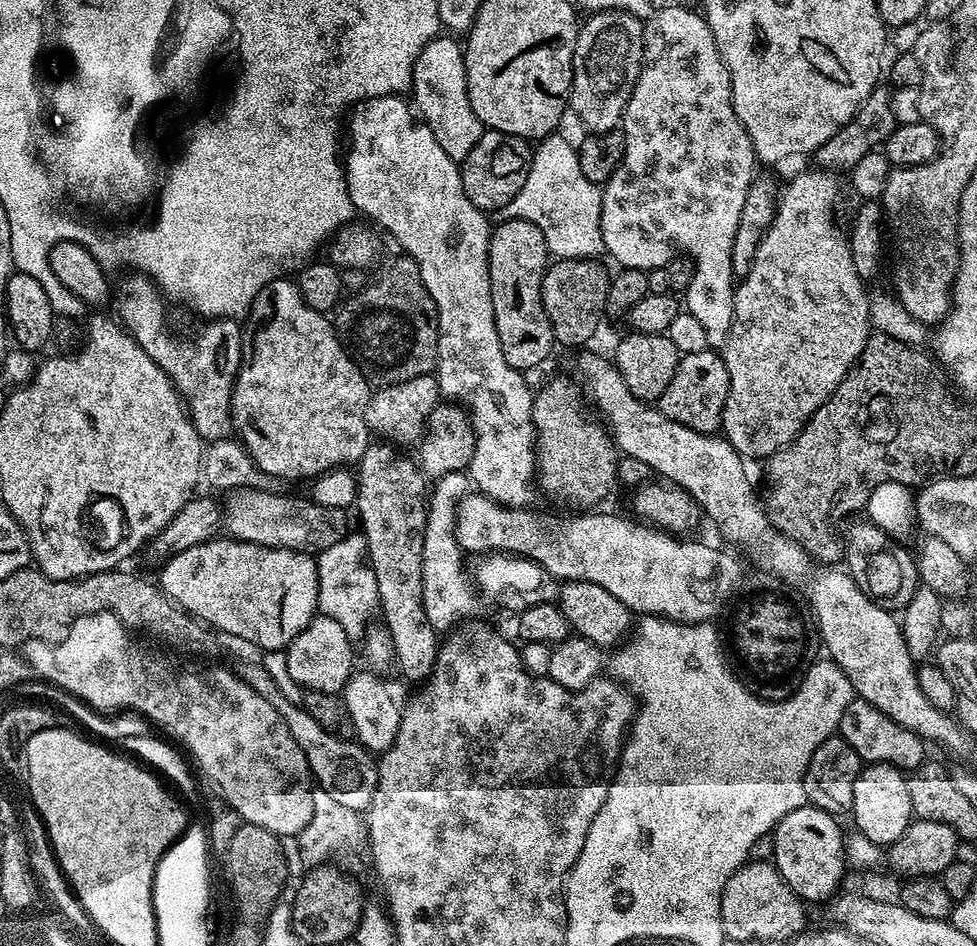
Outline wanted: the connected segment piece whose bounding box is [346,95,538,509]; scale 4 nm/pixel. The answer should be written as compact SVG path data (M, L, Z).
M398 95L379 96L378 98L363 100L361 104L357 104L355 108L351 109L350 115L347 117L346 175L352 207L359 215L361 212L362 215L369 216L369 218L364 218L371 221L373 225L379 226L385 233L388 231L404 247L403 251L411 256L412 261L418 266L418 270L422 274L422 282L426 286L430 298L434 298L434 306L438 310L438 342L442 353L442 368L445 368L444 376L442 375L442 392L449 401L455 402L464 409L468 419L471 420L472 432L475 436L473 457L470 458L466 469L469 481L474 485L475 491L479 495L489 496L494 502L505 504L508 508L527 509L529 507L528 503L535 496L538 496L537 489L534 487L536 476L536 427L532 421L534 392L533 389L528 389L528 384L524 381L525 373L519 368L510 366L510 362L506 362L506 354L502 354L502 342L498 342L498 326L494 322L494 302L492 301L490 270L488 269L489 217L481 212L478 206L474 206L474 202L470 202L470 198L466 198L466 190L462 186L462 178L460 177L457 161L452 160L450 154L446 154L446 150L442 150L442 146L438 146L438 138L434 138L434 134L428 129L427 124L418 118L413 105L407 99L404 101L404 99L403 95Z

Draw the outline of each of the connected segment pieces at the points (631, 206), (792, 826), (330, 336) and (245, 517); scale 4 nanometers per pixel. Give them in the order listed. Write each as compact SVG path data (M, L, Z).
M669 3L653 16L647 17L644 25L644 65L638 74L638 82L624 108L622 131L624 133L624 157L615 174L603 185L602 191L602 238L604 239L604 252L617 260L620 268L652 268L663 269L672 260L680 257L687 258L695 264L696 269L686 293L686 311L698 318L702 330L706 330L706 342L709 349L723 349L724 343L732 329L734 318L734 302L736 301L736 288L732 274L730 254L734 250L734 234L738 234L738 222L742 218L742 206L746 206L746 194L750 190L752 181L757 175L758 161L756 151L738 118L732 105L732 79L724 59L720 56L718 46L714 42L714 34L710 30L707 19L699 11L690 12L686 8Z
M805 806L798 810L790 810L778 821L773 833L774 854L772 860L782 878L792 888L793 892L800 897L801 901L820 900L827 902L841 891L840 879L846 869L846 832L840 829L840 824L831 812L824 812L820 808Z
M277 278L264 285L252 304L250 320L260 324L260 329L252 336L252 357L250 355L240 365L240 371L236 376L236 384L233 386L232 394L232 423L239 439L247 448L253 462L265 471L266 474L276 475L284 482L289 480L304 480L324 475L325 472L331 472L334 468L343 468L345 466L355 465L363 457L363 452L370 445L370 431L366 422L366 410L368 399L370 397L370 385L368 379L360 373L360 367L356 365L355 360L349 356L344 345L340 343L340 338L336 334L333 321L327 315L318 310L314 310L300 293L299 283L295 279L284 280Z
M238 488L231 493L227 498L228 501L223 501L222 504L222 528L225 533L233 540L244 540L246 543L256 543L261 544L263 547L272 548L288 548L291 551L304 552L309 554L319 554L325 552L330 546L334 546L334 542L338 542L343 538L343 536L348 535L350 531L350 525L348 525L348 515L349 513L342 508L327 508L321 504L316 504L310 498L304 498L304 500L299 500L296 496L284 496L280 492L260 492L258 489L252 488Z

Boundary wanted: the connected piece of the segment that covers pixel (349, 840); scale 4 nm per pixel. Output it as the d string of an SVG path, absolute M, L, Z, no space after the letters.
M319 788L313 791L312 797L314 814L296 837L301 862L310 870L329 862L335 862L339 867L352 872L364 866L366 868L371 848L367 823L361 813L337 803L328 792Z

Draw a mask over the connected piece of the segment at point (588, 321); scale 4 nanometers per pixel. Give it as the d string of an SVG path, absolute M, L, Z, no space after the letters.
M556 258L549 263L547 270L544 272L544 281L542 282L542 306L546 310L546 314L548 315L548 321L550 322L550 326L552 327L552 339L555 341L557 345L560 344L564 348L580 348L583 349L585 346L583 344L588 344L592 340L592 335L595 334L596 331L600 328L600 319L605 319L606 313L604 307L606 306L606 294L608 293L608 282L610 279L610 272L607 272L606 269L600 265L601 261L596 258L589 258L587 260L579 260L578 258L570 258L569 260L565 260L563 258Z

